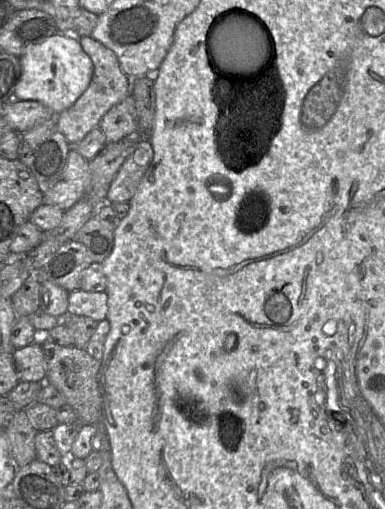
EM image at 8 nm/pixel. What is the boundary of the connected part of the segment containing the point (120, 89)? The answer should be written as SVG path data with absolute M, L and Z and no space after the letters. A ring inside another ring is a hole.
M91 36L79 38L82 49L92 59L94 65L93 77L85 92L68 109L56 115L57 128L64 135L71 147L78 144L99 123L103 116L115 105L131 95L132 79L120 68L117 56L113 51Z

